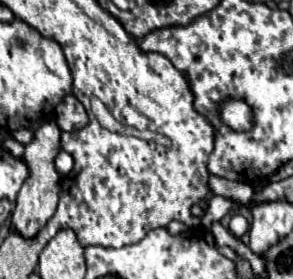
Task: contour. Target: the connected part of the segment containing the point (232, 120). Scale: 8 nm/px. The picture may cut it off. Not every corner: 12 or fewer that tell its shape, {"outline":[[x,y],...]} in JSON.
{"outline":[[238,98],[220,102],[220,118],[234,132],[254,126],[252,108]]}

